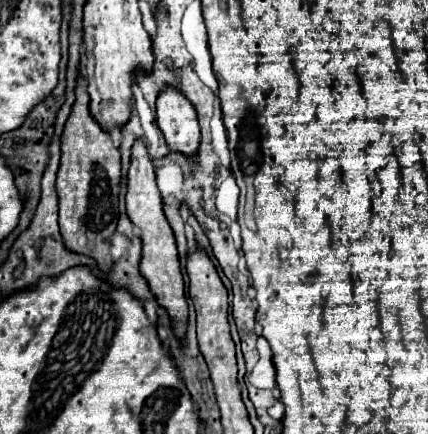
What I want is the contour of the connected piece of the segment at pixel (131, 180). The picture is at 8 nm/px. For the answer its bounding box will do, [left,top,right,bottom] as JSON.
[127,138,187,322]

